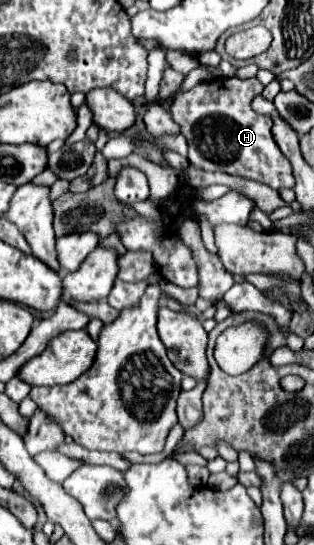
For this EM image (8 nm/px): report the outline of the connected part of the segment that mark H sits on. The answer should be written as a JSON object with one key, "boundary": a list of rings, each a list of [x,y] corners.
{"boundary":[[[218,78],[182,92],[172,102],[172,118],[188,140],[188,162],[200,170],[220,170],[262,182],[274,190],[296,184],[288,158],[272,138],[272,116],[252,110],[250,102],[262,92],[258,78]]]}

